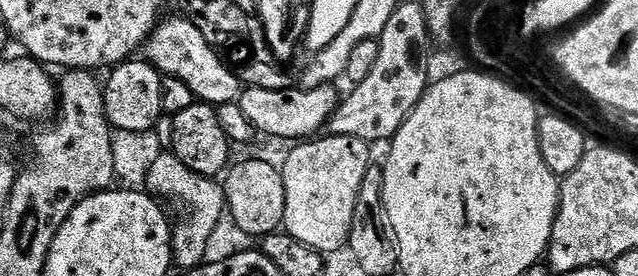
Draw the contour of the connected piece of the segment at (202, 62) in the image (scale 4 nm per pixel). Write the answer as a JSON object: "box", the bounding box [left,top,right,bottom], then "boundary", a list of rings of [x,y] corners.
{"box":[143,16,243,108],"boundary":[[[184,16],[167,18],[149,35],[143,47],[148,62],[160,70],[162,75],[183,80],[183,84],[191,88],[194,99],[202,103],[216,108],[228,102],[237,102],[241,97],[243,83],[226,66],[216,50],[211,48],[211,44],[203,40],[203,32],[199,32],[199,28],[195,28],[195,24],[191,24]]]}

